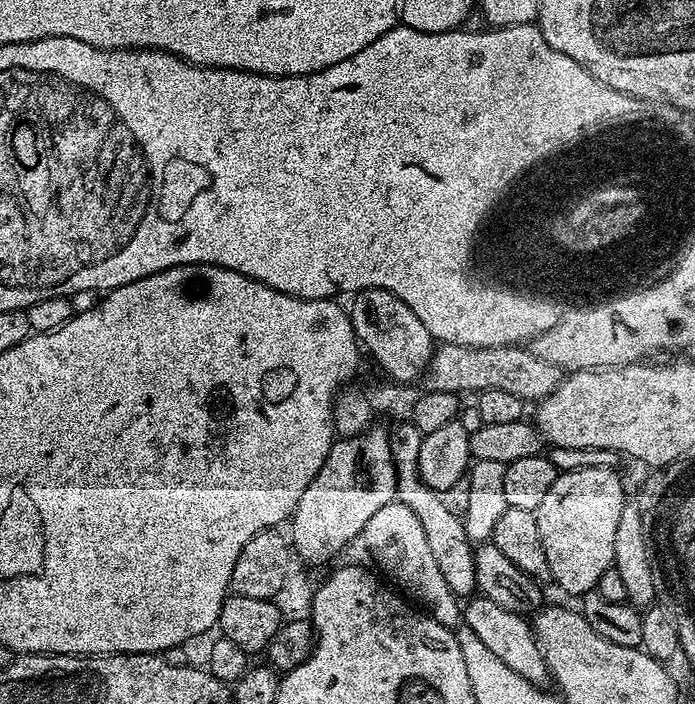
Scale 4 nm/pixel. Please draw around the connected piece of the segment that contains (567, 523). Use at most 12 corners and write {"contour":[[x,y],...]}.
{"contour":[[612,468],[560,472],[535,510],[564,592],[613,567],[624,484]]}

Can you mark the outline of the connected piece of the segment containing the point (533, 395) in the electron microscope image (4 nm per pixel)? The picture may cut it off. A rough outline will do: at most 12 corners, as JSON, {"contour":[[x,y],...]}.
{"contour":[[441,343],[427,391],[504,390],[525,402],[556,391],[561,369],[524,346]]}

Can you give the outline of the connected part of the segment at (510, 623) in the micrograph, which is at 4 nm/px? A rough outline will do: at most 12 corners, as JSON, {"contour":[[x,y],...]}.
{"contour":[[482,594],[462,620],[514,674],[547,685],[531,625]]}

